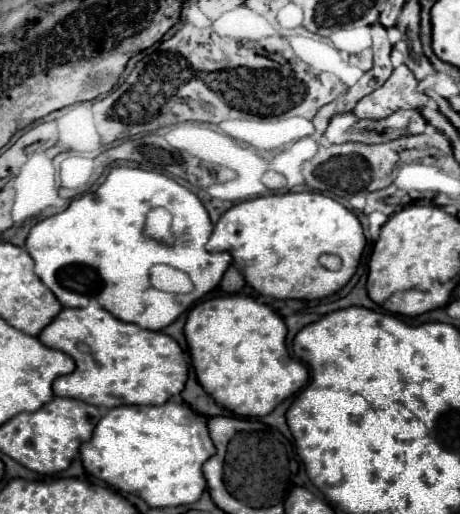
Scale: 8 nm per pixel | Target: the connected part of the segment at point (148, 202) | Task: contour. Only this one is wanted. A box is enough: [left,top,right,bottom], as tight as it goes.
[25,167,231,331]

